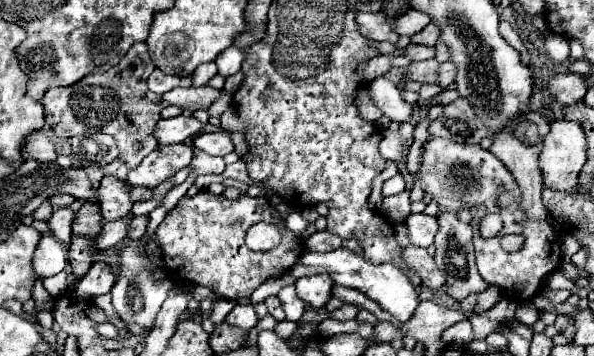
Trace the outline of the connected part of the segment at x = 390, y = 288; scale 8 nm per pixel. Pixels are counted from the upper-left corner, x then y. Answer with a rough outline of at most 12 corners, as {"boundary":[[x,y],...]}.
{"boundary":[[346,249],[304,251],[294,279],[328,273],[398,321],[418,307],[410,279],[394,265]]}

